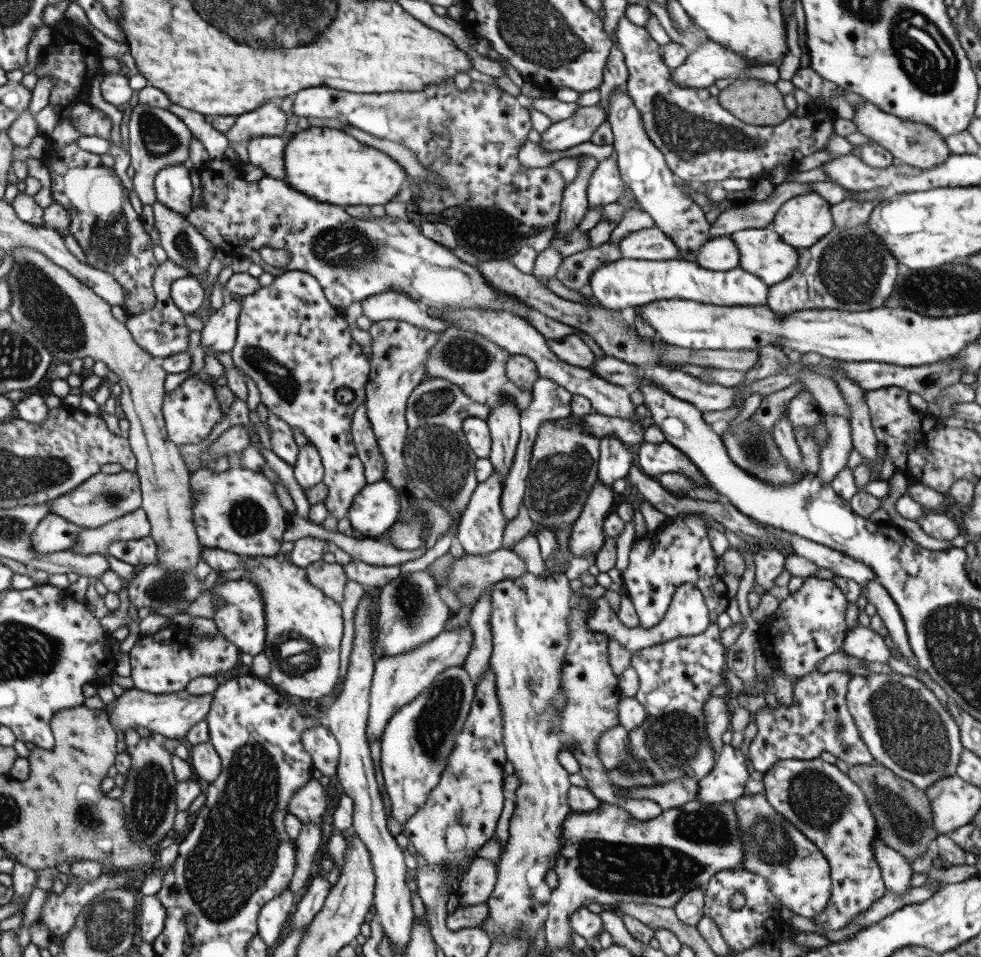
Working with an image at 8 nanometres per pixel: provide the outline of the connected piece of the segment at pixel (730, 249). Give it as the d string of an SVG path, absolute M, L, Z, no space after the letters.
M728 236L709 239L696 254L696 264L705 270L728 271L738 267L739 255Z

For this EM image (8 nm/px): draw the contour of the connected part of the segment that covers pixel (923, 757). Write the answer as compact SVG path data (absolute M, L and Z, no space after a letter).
M892 671L888 674L871 673L867 677L850 675L845 705L874 763L888 768L895 776L908 780L922 790L929 788L939 779L955 775L962 749L957 721L949 717L919 678L899 675Z

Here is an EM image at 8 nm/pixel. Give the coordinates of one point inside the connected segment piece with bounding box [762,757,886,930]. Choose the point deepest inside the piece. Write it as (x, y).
(824, 804)

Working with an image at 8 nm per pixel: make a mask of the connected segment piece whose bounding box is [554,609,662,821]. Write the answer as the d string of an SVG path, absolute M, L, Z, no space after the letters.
M577 609L569 614L569 640L560 662L561 689L565 691L567 702L558 710L558 725L554 728L561 734L562 750L567 750L573 755L579 764L578 773L586 780L585 787L601 802L607 802L613 806L622 808L635 820L648 821L661 814L662 808L651 799L639 797L624 797L620 793L620 787L627 787L621 783L617 776L607 778L606 768L602 766L598 754L596 738L606 732L608 728L619 724L617 703L618 677L611 673L611 667L607 661L607 636L601 632L589 632L581 626L581 621L587 619L592 613L583 614Z

